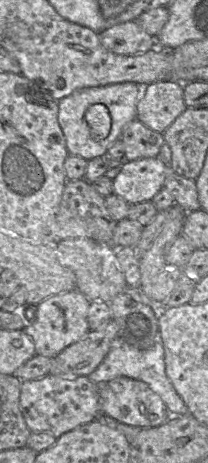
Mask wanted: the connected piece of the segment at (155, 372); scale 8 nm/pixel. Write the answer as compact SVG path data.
M120 337L116 338L107 356L95 371L88 375L88 378L98 384L119 377L128 377L147 383L162 398L171 416L182 416L189 413L185 402L166 375L165 353L162 341L158 341L150 349L140 350L129 345Z

